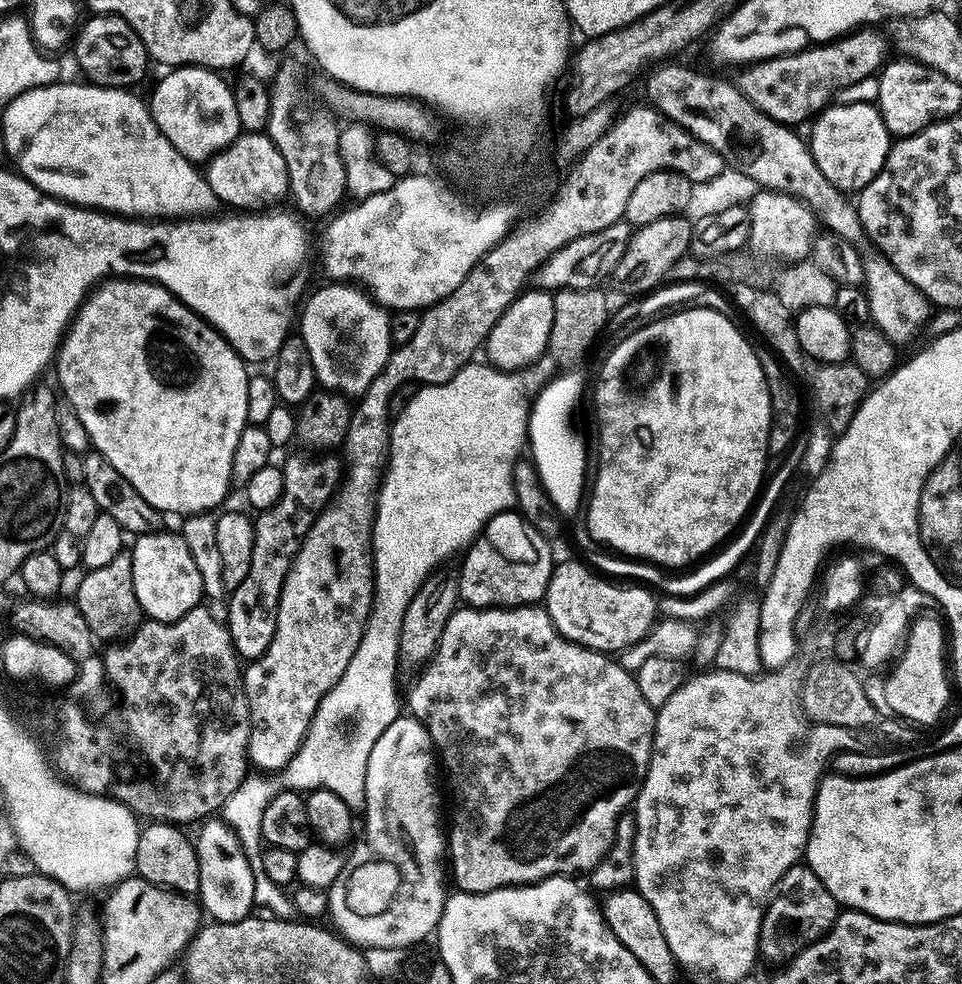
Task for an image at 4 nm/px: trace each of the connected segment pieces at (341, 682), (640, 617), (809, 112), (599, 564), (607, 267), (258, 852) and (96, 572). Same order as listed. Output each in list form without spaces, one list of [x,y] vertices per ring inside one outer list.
[[[487,362],[476,363],[465,364],[462,370],[458,370],[458,374],[454,374],[446,382],[417,387],[416,393],[410,398],[405,409],[391,421],[386,471],[378,484],[376,521],[372,523],[372,571],[374,573],[372,609],[368,615],[358,650],[354,650],[354,658],[350,658],[350,666],[346,666],[346,670],[342,670],[342,678],[338,678],[338,682],[334,682],[334,686],[324,695],[320,709],[316,711],[312,724],[308,727],[308,733],[302,746],[296,751],[294,758],[290,758],[288,767],[280,769],[278,773],[278,779],[284,783],[281,785],[287,786],[289,789],[325,788],[330,790],[330,794],[338,794],[338,798],[342,798],[342,802],[346,802],[346,806],[354,814],[363,813],[366,806],[366,766],[370,762],[370,750],[374,750],[374,742],[378,742],[378,738],[382,738],[382,730],[386,730],[386,726],[390,726],[390,722],[394,722],[402,712],[402,696],[401,693],[400,696],[396,693],[396,660],[401,659],[400,631],[402,630],[402,618],[406,618],[406,606],[410,606],[410,598],[414,598],[414,594],[418,594],[424,579],[437,571],[443,560],[454,555],[456,551],[459,553],[461,550],[467,549],[468,545],[479,536],[480,531],[488,525],[490,518],[494,518],[500,512],[509,511],[516,502],[514,486],[512,485],[512,467],[516,465],[517,460],[521,459],[526,448],[530,400],[513,373],[503,371]]]
[[[564,560],[555,565],[542,601],[557,632],[596,652],[619,654],[643,639],[658,619],[658,600],[647,587],[615,588],[587,563]]]
[[[864,26],[838,40],[809,46],[802,52],[757,60],[739,69],[740,77],[735,78],[734,84],[757,111],[764,112],[771,120],[789,126],[797,126],[803,120],[811,121],[829,107],[842,90],[879,73],[886,60],[884,55],[888,52],[888,44],[883,34],[876,31],[880,30]]]
[[[804,434],[797,435],[795,442],[789,448],[785,456],[779,461],[780,466],[777,468],[774,476],[769,477],[751,516],[747,519],[747,522],[743,525],[743,528],[737,533],[737,536],[729,541],[722,551],[719,551],[716,555],[713,555],[702,568],[697,567],[696,572],[692,572],[686,576],[680,577],[680,574],[668,574],[668,577],[661,569],[658,569],[655,565],[649,565],[644,562],[639,562],[630,558],[619,558],[617,555],[608,552],[592,552],[589,554],[587,561],[601,573],[612,576],[620,576],[622,578],[634,578],[636,582],[644,583],[645,585],[654,587],[658,586],[663,588],[662,592],[669,596],[692,596],[694,593],[700,592],[702,589],[708,587],[711,584],[715,584],[717,580],[727,577],[728,573],[742,558],[746,553],[748,555],[751,550],[755,547],[755,544],[759,541],[759,536],[767,527],[769,520],[771,519],[771,512],[779,500],[784,488],[787,486],[790,478],[793,476],[794,472],[797,470],[800,462],[804,458],[804,454],[808,450],[808,440],[804,437]]]
[[[622,219],[606,226],[606,230],[598,230],[594,234],[582,234],[582,238],[574,238],[562,250],[550,254],[546,262],[532,275],[531,283],[544,291],[557,293],[562,288],[598,288],[616,271],[618,262],[622,262],[622,254],[626,254],[626,246],[632,240],[633,225]]]
[[[246,778],[238,786],[238,790],[234,790],[234,794],[230,794],[230,798],[226,798],[222,809],[222,819],[224,823],[230,825],[236,832],[238,842],[244,847],[246,858],[250,862],[250,874],[254,874],[254,905],[257,909],[263,910],[269,917],[276,917],[279,920],[291,920],[296,916],[296,907],[292,905],[292,897],[281,885],[270,882],[270,877],[266,875],[266,869],[262,866],[262,854],[265,845],[260,839],[262,834],[262,810],[266,810],[268,801],[273,795],[271,779],[260,778],[264,780],[252,780]]]
[[[125,550],[114,554],[106,566],[87,569],[83,573],[80,585],[76,588],[74,603],[76,609],[86,618],[86,626],[90,626],[93,637],[97,641],[116,642],[136,631],[142,623],[142,613],[138,594],[134,594],[134,566],[131,551]]]

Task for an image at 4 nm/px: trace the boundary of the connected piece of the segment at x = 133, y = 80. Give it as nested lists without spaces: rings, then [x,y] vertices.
[[[107,14],[89,15],[89,20],[79,25],[74,36],[76,44],[76,64],[85,81],[96,84],[99,88],[131,89],[148,72],[150,57],[146,46],[142,46],[142,38],[134,34],[134,30],[121,16]]]

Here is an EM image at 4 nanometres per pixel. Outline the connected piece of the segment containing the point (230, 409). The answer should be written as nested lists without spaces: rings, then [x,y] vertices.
[[[109,278],[99,285],[81,304],[79,312],[76,313],[73,321],[68,326],[68,331],[64,333],[64,338],[60,342],[59,349],[54,357],[54,372],[56,368],[56,380],[60,383],[59,391],[64,391],[63,399],[76,411],[78,418],[82,418],[82,426],[86,426],[88,431],[88,439],[91,447],[99,452],[105,460],[110,462],[110,466],[114,466],[114,470],[118,470],[118,474],[122,474],[122,478],[126,478],[126,482],[130,482],[130,486],[134,486],[134,490],[138,490],[138,494],[142,494],[142,498],[146,502],[150,502],[150,506],[154,506],[161,514],[169,514],[168,512],[177,512],[180,518],[186,516],[195,516],[198,512],[212,512],[219,509],[224,499],[228,496],[228,487],[233,487],[232,479],[232,463],[234,462],[234,446],[238,446],[238,438],[242,438],[242,430],[248,427],[248,415],[246,414],[246,386],[248,385],[248,377],[250,375],[249,365],[237,354],[232,345],[212,327],[197,312],[191,312],[183,302],[173,292],[168,292],[161,284],[154,284],[151,280],[129,280],[127,278]]]

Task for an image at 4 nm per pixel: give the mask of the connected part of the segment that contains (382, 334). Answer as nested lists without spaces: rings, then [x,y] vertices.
[[[328,282],[325,288],[314,292],[303,301],[302,311],[298,316],[298,334],[306,342],[306,350],[310,350],[310,362],[316,375],[316,383],[329,392],[340,392],[349,398],[359,398],[364,395],[370,382],[378,378],[394,347],[390,338],[389,313],[381,308],[365,289],[352,282]]]

